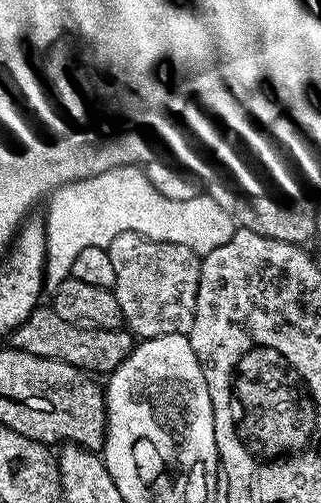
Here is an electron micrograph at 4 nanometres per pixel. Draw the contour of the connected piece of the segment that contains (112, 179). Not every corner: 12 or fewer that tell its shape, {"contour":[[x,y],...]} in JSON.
{"contour":[[137,165],[46,205],[51,295],[122,233],[206,255],[237,228],[217,198],[165,199]]}

